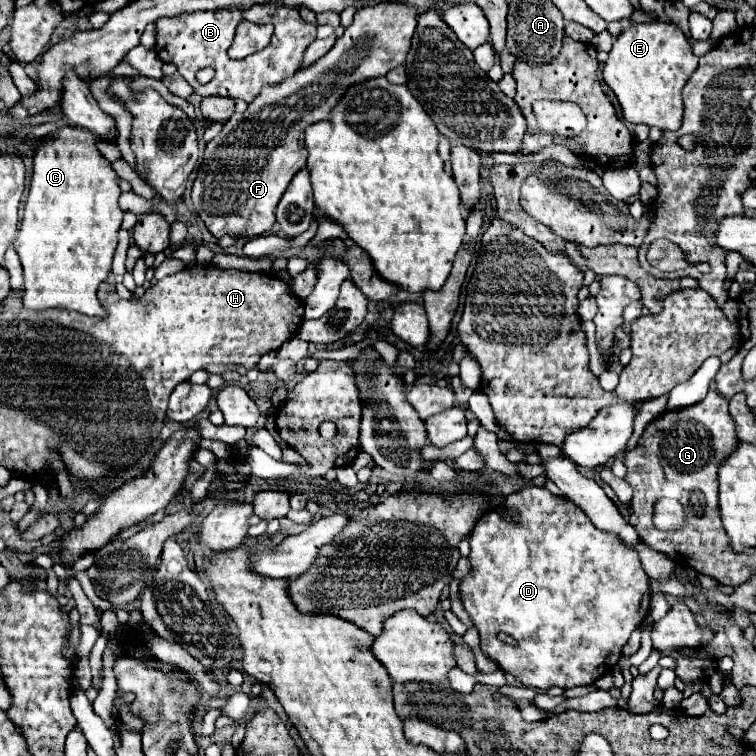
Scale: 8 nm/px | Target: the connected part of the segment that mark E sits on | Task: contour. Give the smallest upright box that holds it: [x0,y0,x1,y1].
[602,22,698,130]

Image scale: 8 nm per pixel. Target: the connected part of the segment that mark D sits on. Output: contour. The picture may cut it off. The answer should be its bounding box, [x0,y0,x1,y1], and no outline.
[460,486,650,690]

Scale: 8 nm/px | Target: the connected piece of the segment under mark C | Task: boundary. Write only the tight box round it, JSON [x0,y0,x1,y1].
[14,126,124,316]

